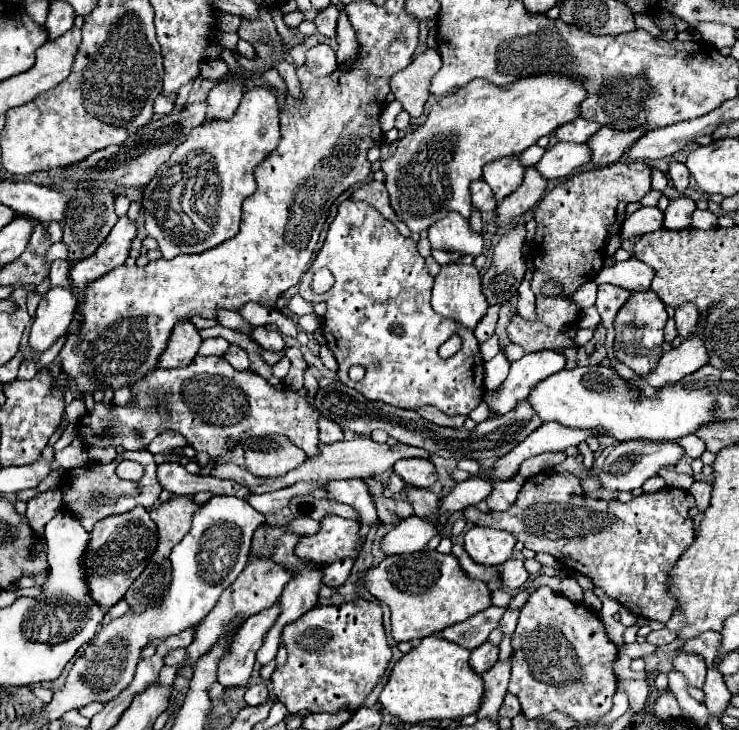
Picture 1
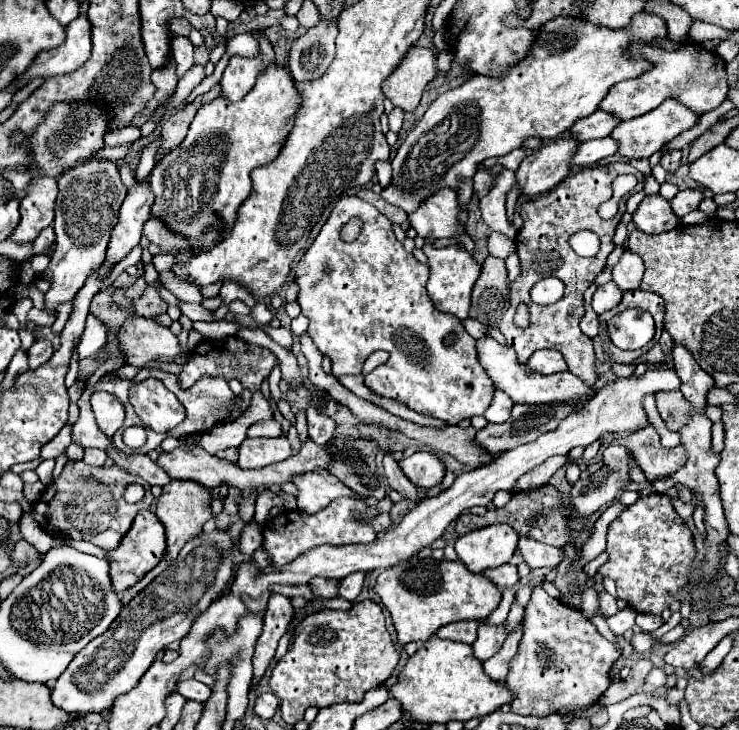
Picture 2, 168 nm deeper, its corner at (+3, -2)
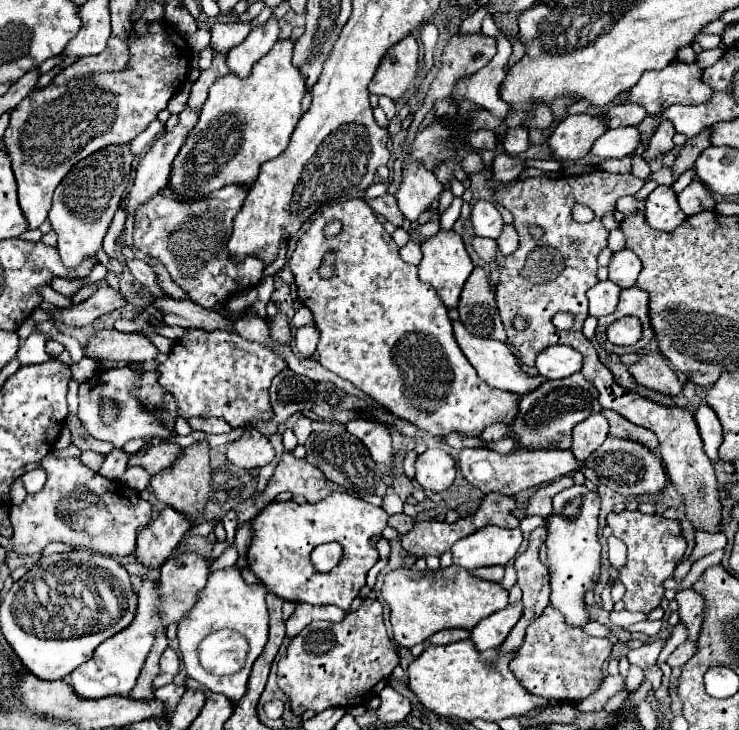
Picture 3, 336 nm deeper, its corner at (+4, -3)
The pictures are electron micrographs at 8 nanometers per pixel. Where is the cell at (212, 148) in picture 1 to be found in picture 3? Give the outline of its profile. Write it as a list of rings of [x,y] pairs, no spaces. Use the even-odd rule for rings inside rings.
[[[290,40],[276,42],[272,50],[256,62],[246,80],[232,74],[216,80],[196,126],[172,162],[170,192],[178,200],[196,202],[230,184],[246,188],[254,184],[258,168],[288,148],[294,126],[302,116],[300,102],[304,94],[306,84],[292,66]]]

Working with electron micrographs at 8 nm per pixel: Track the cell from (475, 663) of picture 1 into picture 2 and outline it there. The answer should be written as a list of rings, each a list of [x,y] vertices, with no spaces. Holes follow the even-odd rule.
[[[481,621],[479,629],[477,629],[477,641],[473,643],[473,651],[475,651],[475,657],[479,661],[485,661],[489,657],[493,657],[503,641],[507,637],[507,631],[505,631],[505,623],[503,625],[489,625],[487,621]]]

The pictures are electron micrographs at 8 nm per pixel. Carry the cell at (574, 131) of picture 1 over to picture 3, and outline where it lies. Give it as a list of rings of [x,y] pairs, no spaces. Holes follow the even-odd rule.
[[[610,106],[602,114],[598,114],[606,120],[608,128],[620,128],[620,126],[636,126],[646,118],[646,110],[642,106]]]

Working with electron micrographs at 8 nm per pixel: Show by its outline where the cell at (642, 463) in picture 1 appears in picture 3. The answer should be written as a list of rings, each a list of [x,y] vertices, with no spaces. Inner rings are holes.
[[[576,484],[572,488],[566,488],[554,496],[554,514],[548,518],[548,560],[552,566],[550,572],[550,604],[568,618],[572,626],[584,626],[588,622],[588,614],[584,610],[584,592],[596,586],[596,580],[600,576],[600,542],[598,542],[598,512],[600,512],[600,492],[588,490],[584,484]]]

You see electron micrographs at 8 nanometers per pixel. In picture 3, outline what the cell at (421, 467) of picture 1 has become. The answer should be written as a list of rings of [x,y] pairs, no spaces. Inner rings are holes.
[[[428,448],[416,458],[416,482],[424,490],[442,492],[446,490],[456,476],[456,462],[452,454],[442,448]]]

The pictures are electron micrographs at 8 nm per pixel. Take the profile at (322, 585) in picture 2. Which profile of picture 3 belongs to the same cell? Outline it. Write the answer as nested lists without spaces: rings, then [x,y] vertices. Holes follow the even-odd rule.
[[[334,492],[316,504],[296,502],[270,502],[254,518],[254,540],[248,550],[246,562],[268,592],[278,594],[284,600],[308,602],[308,604],[334,604],[348,610],[358,590],[366,584],[368,570],[378,562],[376,548],[370,546],[370,536],[380,534],[386,528],[388,514],[360,498],[346,492]],[[324,542],[338,542],[344,548],[344,558],[328,573],[314,570],[310,552]]]

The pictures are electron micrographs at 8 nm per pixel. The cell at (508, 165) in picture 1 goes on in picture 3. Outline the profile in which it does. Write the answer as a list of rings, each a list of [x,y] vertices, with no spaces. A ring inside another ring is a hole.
[[[478,200],[472,206],[470,220],[472,220],[476,236],[498,238],[502,234],[502,230],[504,230],[504,220],[502,220],[502,214],[496,208],[496,202]]]

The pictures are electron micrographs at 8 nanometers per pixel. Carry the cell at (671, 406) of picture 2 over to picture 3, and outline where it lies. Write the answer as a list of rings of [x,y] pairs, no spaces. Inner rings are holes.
[[[644,354],[642,360],[638,364],[632,364],[628,370],[634,376],[634,380],[644,388],[668,396],[678,396],[682,392],[682,384],[676,372],[660,354]]]

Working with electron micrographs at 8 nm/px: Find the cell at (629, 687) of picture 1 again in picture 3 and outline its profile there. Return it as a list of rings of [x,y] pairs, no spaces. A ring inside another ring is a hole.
[[[654,638],[654,640],[648,640],[644,646],[640,646],[636,650],[630,650],[628,652],[630,664],[634,664],[638,668],[652,668],[656,664],[658,654],[660,654],[660,650],[662,650],[664,644],[666,644],[666,640]]]

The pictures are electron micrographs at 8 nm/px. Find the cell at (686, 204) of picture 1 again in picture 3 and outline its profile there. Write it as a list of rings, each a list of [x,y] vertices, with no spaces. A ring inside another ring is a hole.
[[[694,178],[680,194],[678,194],[678,204],[680,204],[680,210],[686,214],[686,216],[694,216],[702,210],[714,210],[716,202],[712,198],[712,194],[706,190],[706,186]]]

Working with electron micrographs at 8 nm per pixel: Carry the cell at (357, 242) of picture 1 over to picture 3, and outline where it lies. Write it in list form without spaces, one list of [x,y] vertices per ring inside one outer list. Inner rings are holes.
[[[352,198],[352,200],[334,204],[332,208],[324,210],[324,212],[312,222],[310,230],[298,240],[296,250],[294,250],[292,258],[290,258],[290,270],[292,270],[294,280],[296,280],[296,286],[298,286],[298,300],[302,302],[302,306],[306,306],[306,308],[314,314],[314,324],[316,324],[316,328],[318,328],[318,332],[320,332],[320,340],[318,340],[320,364],[322,364],[324,368],[332,370],[334,374],[338,374],[340,378],[350,380],[354,386],[360,386],[360,390],[364,390],[366,394],[370,394],[370,396],[372,396],[376,402],[380,402],[386,410],[392,410],[392,414],[396,414],[396,416],[400,416],[400,418],[404,418],[404,420],[416,424],[420,430],[424,430],[424,432],[428,432],[428,434],[432,434],[432,436],[440,436],[440,438],[442,438],[442,436],[446,436],[446,434],[450,434],[450,432],[454,432],[454,430],[456,430],[456,432],[464,432],[464,434],[468,434],[468,436],[480,436],[482,430],[484,430],[484,426],[492,424],[492,422],[498,420],[498,418],[502,418],[506,424],[510,424],[512,418],[516,416],[516,404],[518,404],[516,394],[508,394],[508,392],[490,388],[488,384],[484,384],[484,382],[478,378],[476,370],[474,370],[472,364],[466,360],[466,356],[462,354],[460,346],[456,346],[456,338],[454,338],[454,332],[452,332],[452,322],[450,322],[450,318],[448,318],[446,306],[440,302],[440,298],[438,298],[436,290],[432,290],[432,286],[428,286],[428,284],[424,284],[424,282],[418,280],[418,268],[416,268],[414,264],[404,262],[404,260],[400,258],[398,250],[400,250],[400,248],[396,246],[396,242],[392,240],[392,236],[390,236],[390,234],[382,228],[382,224],[378,222],[376,212],[374,212],[372,208],[368,208],[366,202],[360,200],[360,198]],[[332,220],[342,222],[342,230],[340,230],[340,234],[328,238],[328,236],[324,234],[324,228],[326,228],[326,224],[332,222]],[[328,248],[334,248],[334,250],[336,250],[336,272],[334,272],[334,278],[322,280],[322,278],[318,276],[318,266],[320,266],[320,262],[322,262],[322,254],[324,254]]]

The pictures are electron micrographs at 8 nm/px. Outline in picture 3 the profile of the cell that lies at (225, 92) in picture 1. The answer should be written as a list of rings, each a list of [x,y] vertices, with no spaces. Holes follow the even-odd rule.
[[[272,16],[264,26],[254,28],[248,38],[234,46],[228,56],[226,56],[226,64],[230,74],[238,76],[238,78],[248,78],[252,72],[252,66],[264,56],[268,54],[268,50],[276,44],[278,40],[278,20]]]

